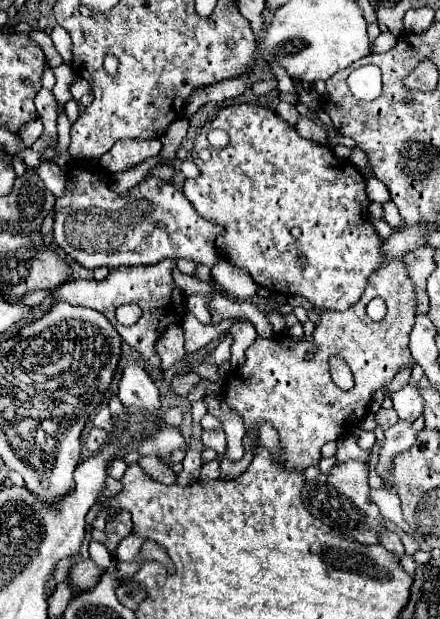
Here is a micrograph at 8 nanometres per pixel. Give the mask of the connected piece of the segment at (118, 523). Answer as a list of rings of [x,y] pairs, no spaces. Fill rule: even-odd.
[[[118,511],[118,513],[114,513],[114,515],[108,519],[106,529],[104,529],[104,533],[106,533],[104,547],[112,553],[112,551],[118,547],[118,543],[120,543],[124,537],[130,535],[130,531],[132,531],[130,513],[128,513],[128,511]]]

